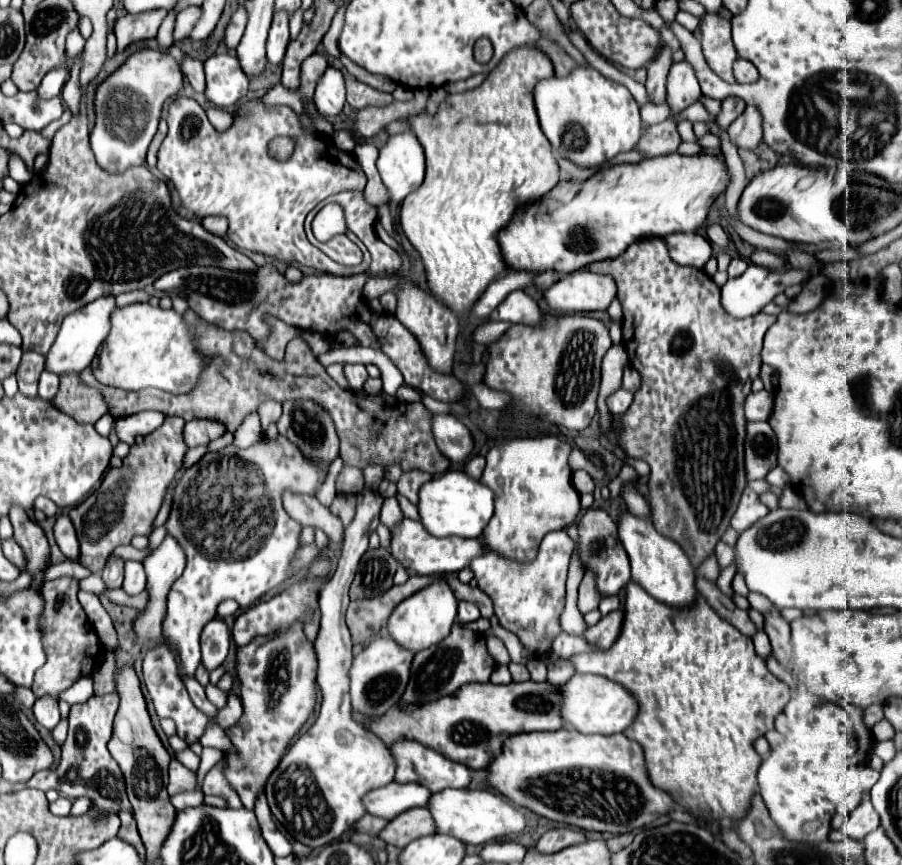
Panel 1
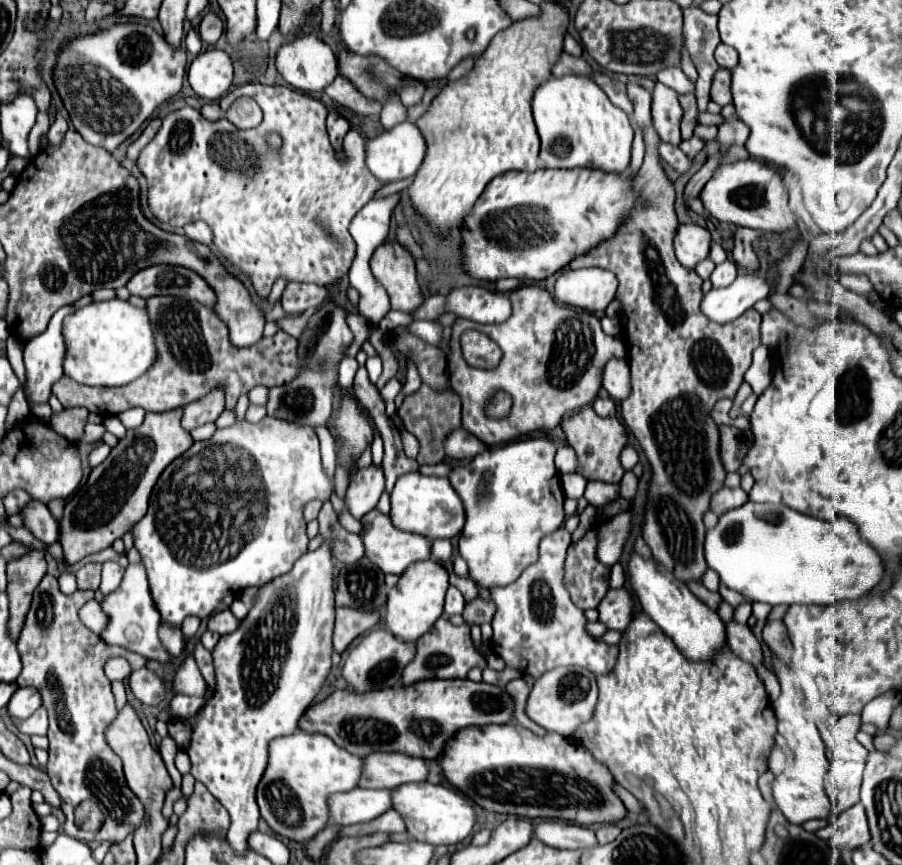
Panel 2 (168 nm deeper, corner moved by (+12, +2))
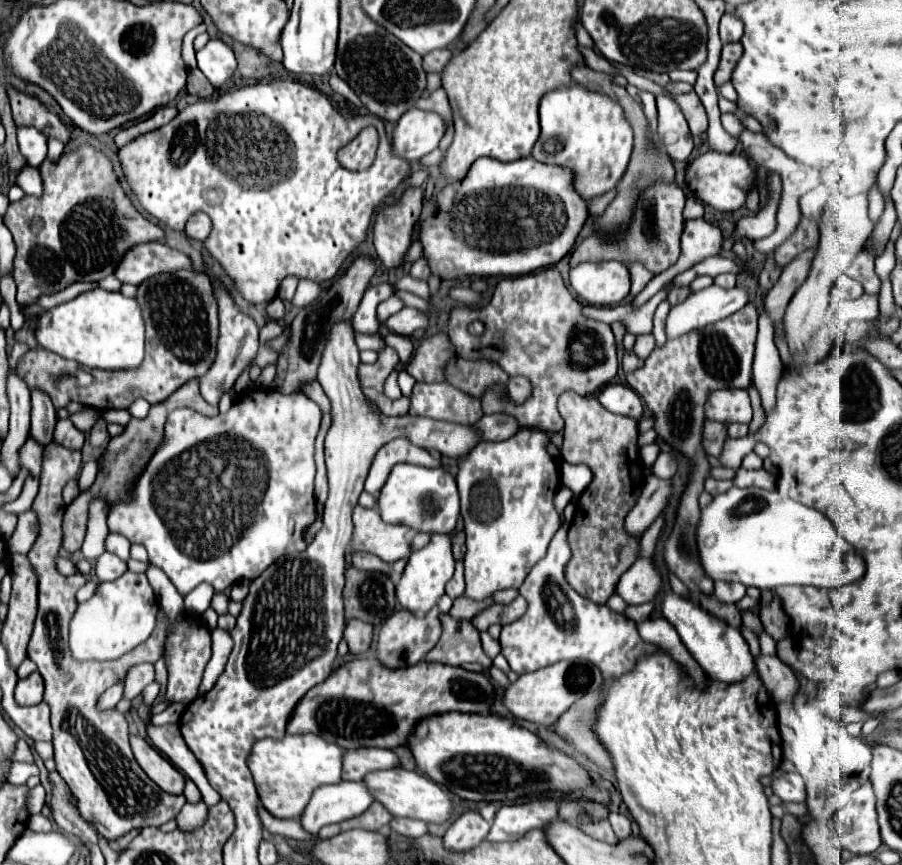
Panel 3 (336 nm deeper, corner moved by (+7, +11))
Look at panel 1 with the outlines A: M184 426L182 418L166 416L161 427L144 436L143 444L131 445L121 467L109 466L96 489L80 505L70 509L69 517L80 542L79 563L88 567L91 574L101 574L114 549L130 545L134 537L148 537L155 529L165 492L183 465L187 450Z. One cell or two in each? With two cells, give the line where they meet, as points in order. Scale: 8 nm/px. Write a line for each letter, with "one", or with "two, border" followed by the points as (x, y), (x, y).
A: one

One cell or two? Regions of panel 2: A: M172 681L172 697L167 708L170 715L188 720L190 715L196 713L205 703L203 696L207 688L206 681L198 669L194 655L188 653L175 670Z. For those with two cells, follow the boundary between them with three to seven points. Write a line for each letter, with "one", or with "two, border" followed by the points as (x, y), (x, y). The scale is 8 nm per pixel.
A: two, border (174, 694), (180, 693), (202, 697)

